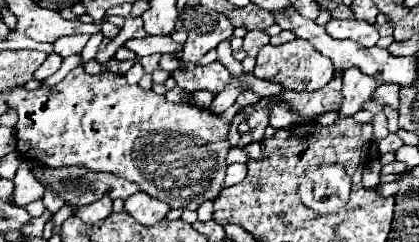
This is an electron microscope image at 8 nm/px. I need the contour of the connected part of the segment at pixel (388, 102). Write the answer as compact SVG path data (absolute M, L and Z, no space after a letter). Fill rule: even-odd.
M382 84L376 88L376 94L372 100L384 106L390 106L392 110L398 110L398 90L400 90L398 84Z

